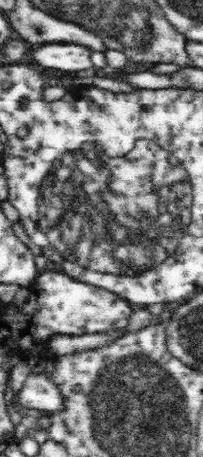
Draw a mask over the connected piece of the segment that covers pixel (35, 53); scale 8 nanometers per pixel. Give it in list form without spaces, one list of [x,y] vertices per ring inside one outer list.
[[[54,42],[40,48],[32,48],[31,54],[34,62],[43,67],[58,68],[58,70],[70,74],[79,75],[82,70],[94,68],[93,48],[85,44],[74,44],[74,42]]]

